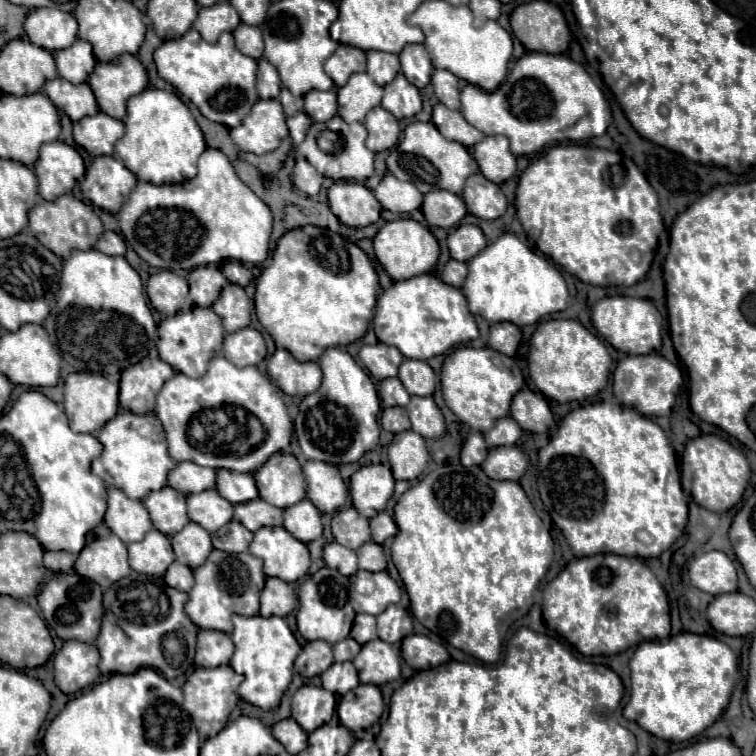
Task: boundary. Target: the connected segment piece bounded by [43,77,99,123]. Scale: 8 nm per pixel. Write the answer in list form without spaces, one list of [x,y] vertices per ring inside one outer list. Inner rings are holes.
[[[61,77],[51,79],[45,83],[43,93],[53,101],[53,105],[63,111],[73,123],[87,115],[95,115],[99,111],[95,95],[87,83],[73,85]]]

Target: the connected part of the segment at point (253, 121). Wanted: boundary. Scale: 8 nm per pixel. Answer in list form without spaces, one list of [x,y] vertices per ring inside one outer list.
[[[259,99],[243,123],[237,129],[231,129],[235,145],[265,145],[265,151],[271,151],[271,145],[279,145],[287,135],[285,113],[275,99]]]

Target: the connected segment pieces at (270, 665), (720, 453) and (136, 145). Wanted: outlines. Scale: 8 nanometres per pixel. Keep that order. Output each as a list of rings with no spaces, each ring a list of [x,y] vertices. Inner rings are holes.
[[[233,615],[233,625],[235,625],[235,629],[231,633],[231,639],[235,643],[235,653],[233,653],[229,665],[245,677],[237,689],[237,695],[243,701],[247,701],[263,711],[271,711],[271,709],[279,707],[281,697],[291,683],[293,663],[301,651],[301,645],[293,637],[287,621],[281,617],[265,619],[261,615],[253,615],[253,617]]]
[[[699,435],[685,445],[682,454],[681,485],[685,493],[693,497],[695,503],[713,513],[729,511],[741,501],[743,491],[751,479],[751,467],[747,457],[735,449],[731,443],[717,435]]]
[[[147,87],[127,103],[125,135],[115,143],[115,155],[141,181],[153,185],[181,183],[197,175],[197,159],[207,149],[203,133],[187,105],[171,91]]]

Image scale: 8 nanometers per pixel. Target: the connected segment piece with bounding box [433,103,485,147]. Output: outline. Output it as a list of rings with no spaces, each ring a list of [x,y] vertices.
[[[441,103],[433,109],[433,125],[441,131],[441,135],[445,135],[445,139],[457,141],[465,147],[473,147],[485,137],[479,129],[469,125],[459,111],[451,111]]]

